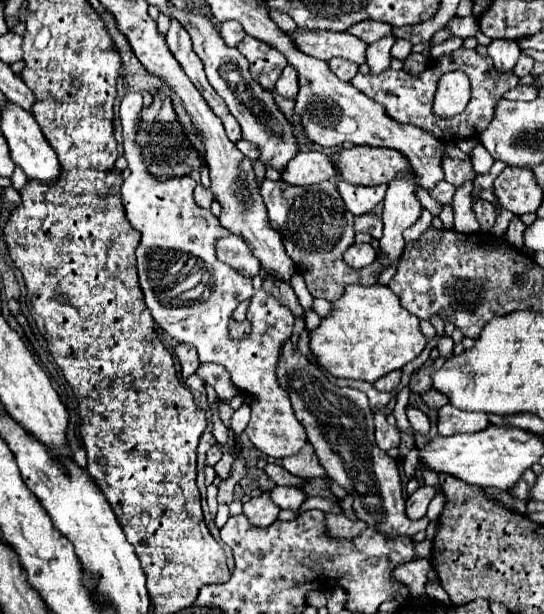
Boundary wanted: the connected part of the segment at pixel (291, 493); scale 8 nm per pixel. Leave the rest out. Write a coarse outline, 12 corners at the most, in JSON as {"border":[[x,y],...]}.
{"border":[[275,486],[271,498],[283,510],[299,510],[307,496],[299,488]]}

